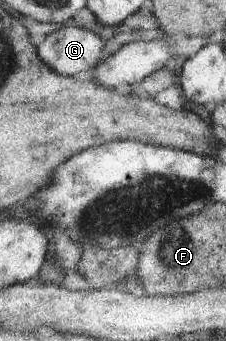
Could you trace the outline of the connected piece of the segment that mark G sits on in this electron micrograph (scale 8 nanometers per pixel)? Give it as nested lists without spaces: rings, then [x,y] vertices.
[[[61,26],[37,47],[41,59],[59,75],[73,77],[93,69],[107,57],[107,44],[91,30]]]

